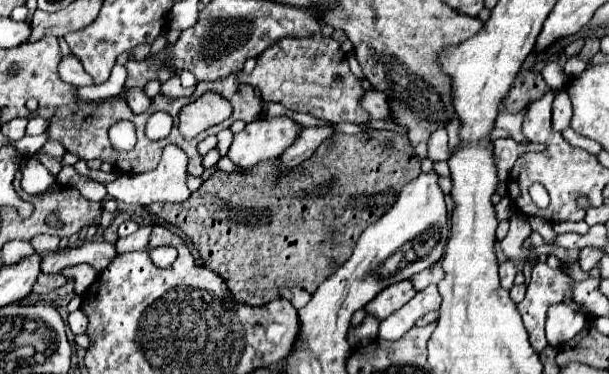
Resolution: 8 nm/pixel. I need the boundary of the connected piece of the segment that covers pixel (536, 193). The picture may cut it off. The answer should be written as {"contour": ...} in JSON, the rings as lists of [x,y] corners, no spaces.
{"contour":[[[535,183],[529,188],[529,194],[533,202],[539,207],[544,208],[548,206],[550,202],[549,195],[546,189],[540,184]]]}

